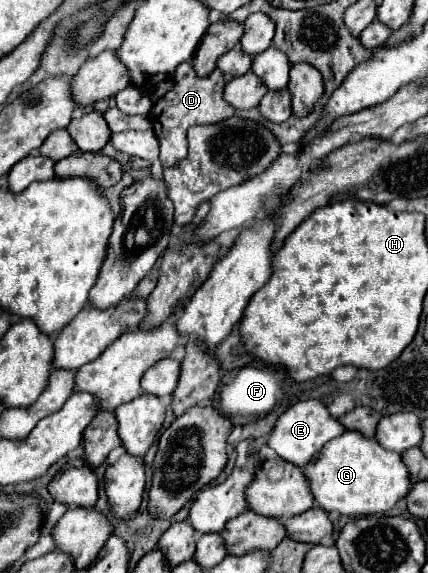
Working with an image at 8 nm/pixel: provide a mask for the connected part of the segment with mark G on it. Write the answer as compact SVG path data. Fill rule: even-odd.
M346 430L342 436L324 444L322 452L306 466L304 472L310 478L310 486L320 508L324 508L326 512L338 512L346 516L368 516L368 514L388 512L390 508L396 506L398 500L406 498L406 494L412 488L410 472L406 464L402 462L402 456L382 448L376 438L364 438L360 432L354 432L354 430Z

